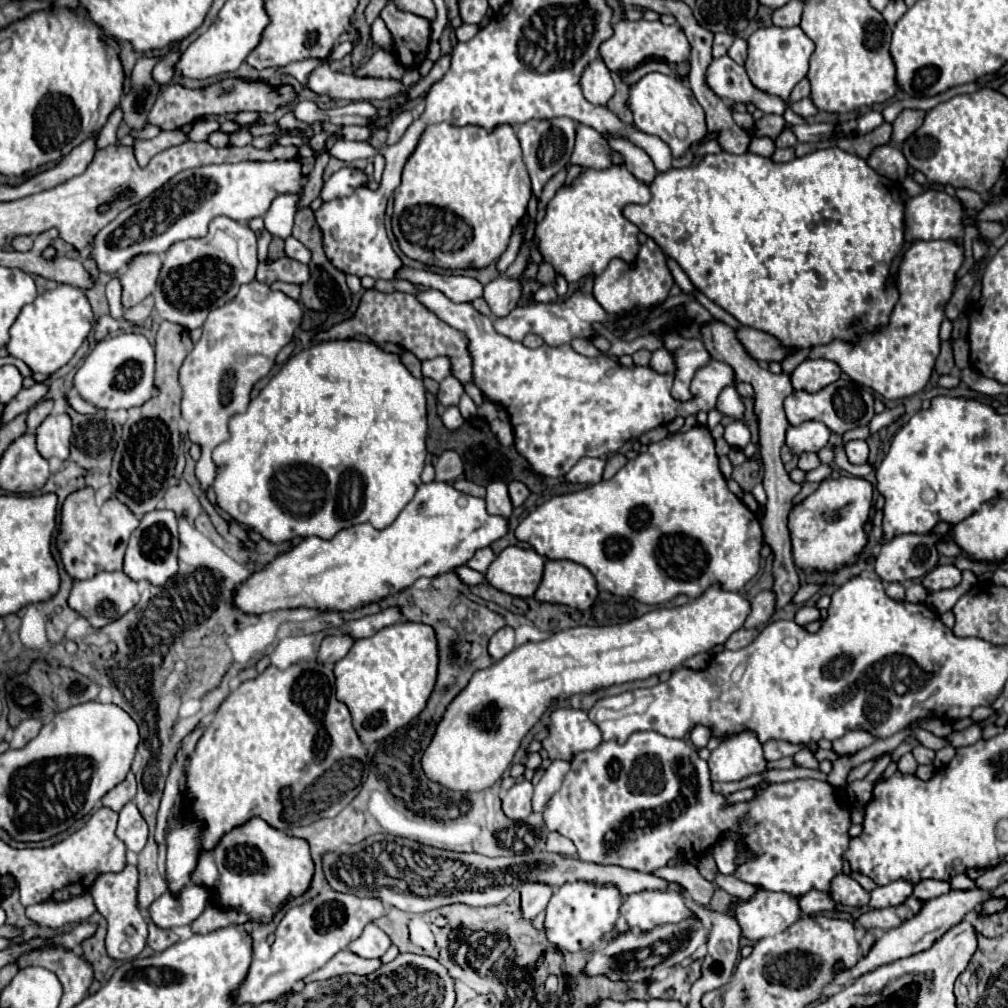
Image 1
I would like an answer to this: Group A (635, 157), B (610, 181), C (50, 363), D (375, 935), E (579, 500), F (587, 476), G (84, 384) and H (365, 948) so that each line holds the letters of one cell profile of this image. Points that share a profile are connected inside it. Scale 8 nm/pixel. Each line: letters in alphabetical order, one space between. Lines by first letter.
A
B
C
D H
E
F
G

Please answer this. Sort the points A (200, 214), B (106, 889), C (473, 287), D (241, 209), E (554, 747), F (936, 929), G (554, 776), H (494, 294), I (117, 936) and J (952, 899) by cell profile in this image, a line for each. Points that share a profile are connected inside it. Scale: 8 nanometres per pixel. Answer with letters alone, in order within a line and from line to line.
A D
B I
C
E
F J
G
H

